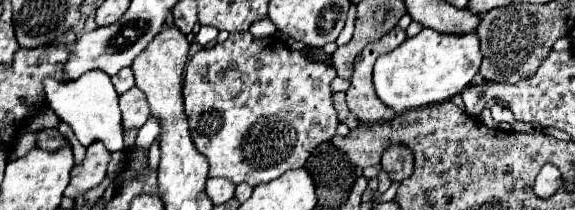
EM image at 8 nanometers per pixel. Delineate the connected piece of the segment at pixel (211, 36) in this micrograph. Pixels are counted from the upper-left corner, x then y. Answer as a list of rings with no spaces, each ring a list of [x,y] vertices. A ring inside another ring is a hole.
[[[201,25],[199,33],[195,35],[195,43],[199,43],[199,45],[207,45],[209,41],[215,41],[217,33],[219,33],[219,31],[217,31],[215,27],[207,27],[207,25]]]

